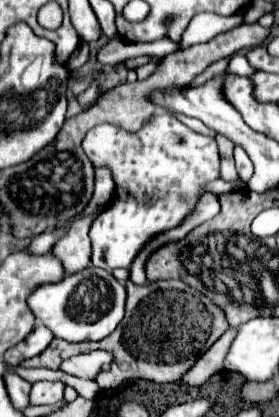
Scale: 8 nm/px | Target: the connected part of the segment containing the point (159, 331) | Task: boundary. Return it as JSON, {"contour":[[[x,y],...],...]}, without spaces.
{"contour":[[[127,281],[125,285],[127,285],[125,317],[107,339],[101,339],[97,343],[91,341],[69,343],[63,339],[53,339],[43,353],[23,361],[21,367],[37,367],[37,363],[63,363],[71,355],[89,353],[93,349],[105,349],[115,355],[111,369],[107,373],[109,381],[113,381],[113,387],[121,385],[127,379],[173,383],[181,379],[203,355],[203,351],[209,345],[211,333],[215,343],[217,337],[221,337],[229,329],[223,309],[183,281],[153,281],[153,283],[149,281],[145,285],[135,285]]]}

